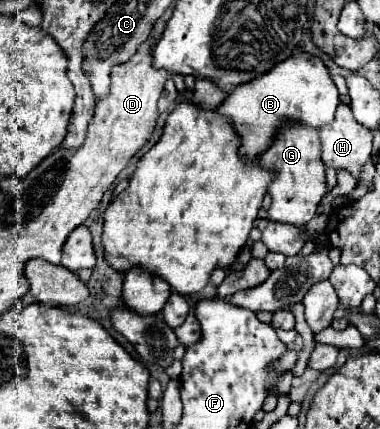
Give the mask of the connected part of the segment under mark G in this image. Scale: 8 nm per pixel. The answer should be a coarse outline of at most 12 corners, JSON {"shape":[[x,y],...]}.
{"shape":[[284,124],[260,156],[271,221],[310,222],[326,192],[318,130]]}

